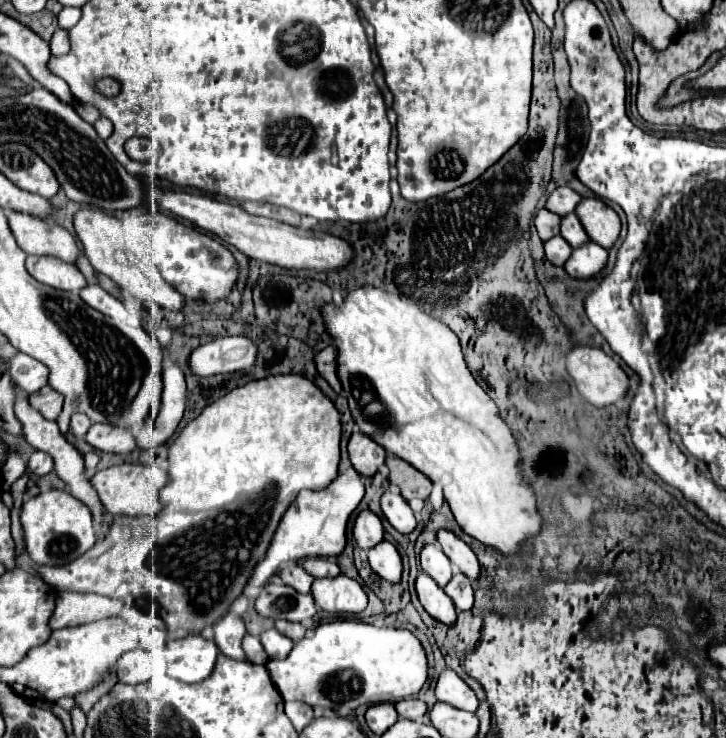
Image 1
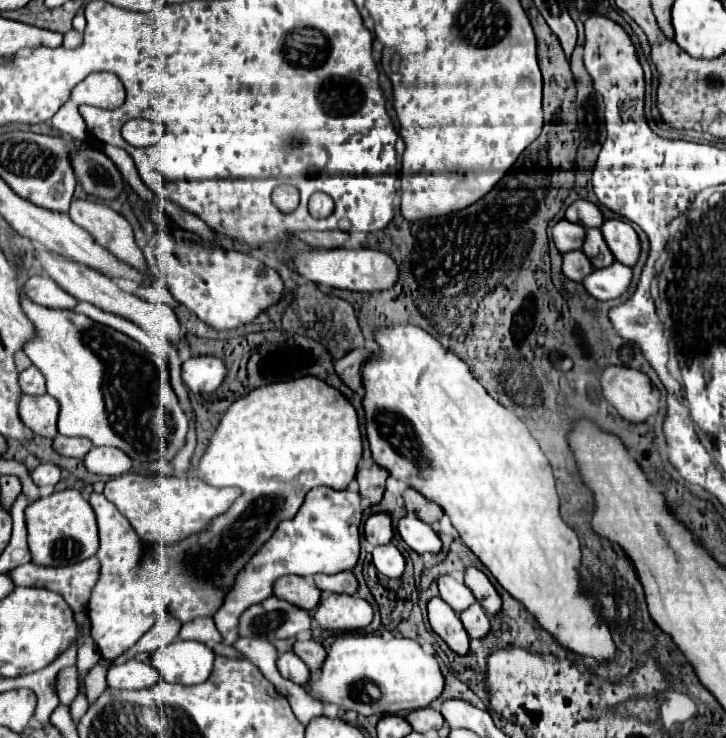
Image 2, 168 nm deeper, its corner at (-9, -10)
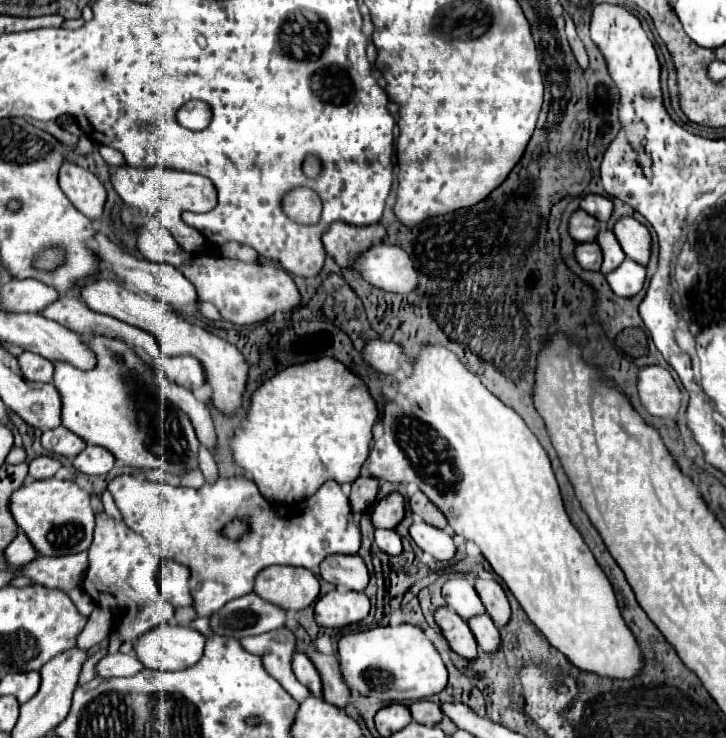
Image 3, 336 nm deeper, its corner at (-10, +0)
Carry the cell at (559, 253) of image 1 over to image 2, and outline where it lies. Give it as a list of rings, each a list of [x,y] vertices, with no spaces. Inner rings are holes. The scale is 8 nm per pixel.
[[[574,250],[574,252],[566,252],[564,254],[564,264],[562,264],[562,272],[574,280],[574,282],[582,282],[590,272],[594,270],[592,262],[586,258],[586,254],[582,250]]]

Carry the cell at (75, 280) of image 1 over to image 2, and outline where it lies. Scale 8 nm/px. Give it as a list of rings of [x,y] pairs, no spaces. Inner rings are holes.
[[[46,274],[30,276],[22,284],[22,292],[30,298],[30,302],[34,302],[38,306],[48,306],[48,308],[56,308],[56,310],[72,310],[76,306],[76,300],[70,294],[66,294]]]

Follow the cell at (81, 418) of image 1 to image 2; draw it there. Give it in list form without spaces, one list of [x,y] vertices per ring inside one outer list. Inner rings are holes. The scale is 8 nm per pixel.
[[[56,436],[52,440],[52,448],[68,458],[84,458],[86,452],[92,448],[92,442],[88,438],[68,438],[68,436]]]

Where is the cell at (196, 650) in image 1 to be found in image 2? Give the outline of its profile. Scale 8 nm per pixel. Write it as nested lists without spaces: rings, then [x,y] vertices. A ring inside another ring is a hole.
[[[174,640],[172,644],[158,648],[150,656],[150,664],[166,682],[178,682],[186,686],[200,684],[212,672],[214,652],[202,642]]]

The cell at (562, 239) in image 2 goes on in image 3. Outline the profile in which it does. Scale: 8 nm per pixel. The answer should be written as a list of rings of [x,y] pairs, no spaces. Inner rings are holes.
[[[575,210],[569,218],[567,232],[575,242],[593,242],[599,228],[601,228],[599,220],[595,220],[591,214],[587,214],[583,210]]]

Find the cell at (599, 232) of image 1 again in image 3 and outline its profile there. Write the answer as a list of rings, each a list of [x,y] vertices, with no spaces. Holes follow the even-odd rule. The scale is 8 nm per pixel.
[[[621,216],[615,222],[613,232],[615,232],[623,252],[627,254],[627,258],[645,266],[649,260],[649,254],[651,254],[649,230],[639,220],[635,220],[633,216]]]

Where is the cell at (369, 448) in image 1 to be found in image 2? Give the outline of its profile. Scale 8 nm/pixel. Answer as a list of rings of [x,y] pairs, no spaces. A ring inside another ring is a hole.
[[[376,464],[370,470],[358,470],[356,480],[360,484],[360,496],[366,498],[370,506],[374,506],[382,500],[386,478],[388,478],[388,472]]]

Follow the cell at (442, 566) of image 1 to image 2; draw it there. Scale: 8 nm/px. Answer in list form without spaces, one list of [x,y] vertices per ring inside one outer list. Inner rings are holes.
[[[446,574],[446,576],[440,576],[436,582],[438,582],[438,588],[440,588],[440,598],[442,598],[454,612],[460,614],[462,610],[470,608],[470,606],[476,602],[474,594],[466,588],[466,584],[464,584],[464,582],[460,584],[460,580],[456,580],[454,576]]]

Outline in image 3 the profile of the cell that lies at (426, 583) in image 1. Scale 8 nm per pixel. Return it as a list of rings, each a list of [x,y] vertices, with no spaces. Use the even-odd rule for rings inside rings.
[[[439,606],[435,610],[435,622],[439,624],[439,628],[441,628],[443,636],[447,638],[453,652],[457,652],[459,656],[469,658],[469,660],[477,656],[479,650],[477,650],[475,636],[459,614],[455,614],[449,606]]]

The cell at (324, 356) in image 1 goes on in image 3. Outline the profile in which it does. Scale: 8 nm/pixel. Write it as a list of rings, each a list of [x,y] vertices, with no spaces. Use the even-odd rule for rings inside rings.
[[[379,338],[369,340],[361,350],[365,364],[379,374],[395,374],[399,368],[399,356],[401,348],[395,342],[385,342]]]

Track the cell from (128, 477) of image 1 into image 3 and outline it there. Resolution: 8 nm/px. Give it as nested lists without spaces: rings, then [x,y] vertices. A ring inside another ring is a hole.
[[[121,474],[113,478],[107,488],[113,494],[115,506],[119,508],[125,524],[147,540],[151,552],[159,560],[175,560],[191,568],[191,594],[195,600],[193,608],[197,610],[199,616],[213,616],[227,602],[251,594],[255,588],[255,576],[267,566],[285,564],[285,566],[301,566],[315,572],[327,556],[333,554],[351,556],[357,554],[361,546],[361,530],[359,526],[355,526],[349,498],[343,494],[341,484],[333,480],[327,480],[311,498],[291,506],[269,504],[259,494],[255,482],[243,476],[233,478],[219,476],[213,482],[205,480],[201,488],[185,488],[151,480],[139,480],[133,474]],[[233,518],[251,520],[251,532],[243,536],[243,540],[223,540],[223,536],[219,534],[223,524],[231,522]]]

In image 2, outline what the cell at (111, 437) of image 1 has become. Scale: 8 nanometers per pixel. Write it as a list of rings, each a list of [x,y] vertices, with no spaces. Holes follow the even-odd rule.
[[[112,446],[92,448],[84,458],[84,468],[98,476],[122,476],[132,468],[132,460]]]

